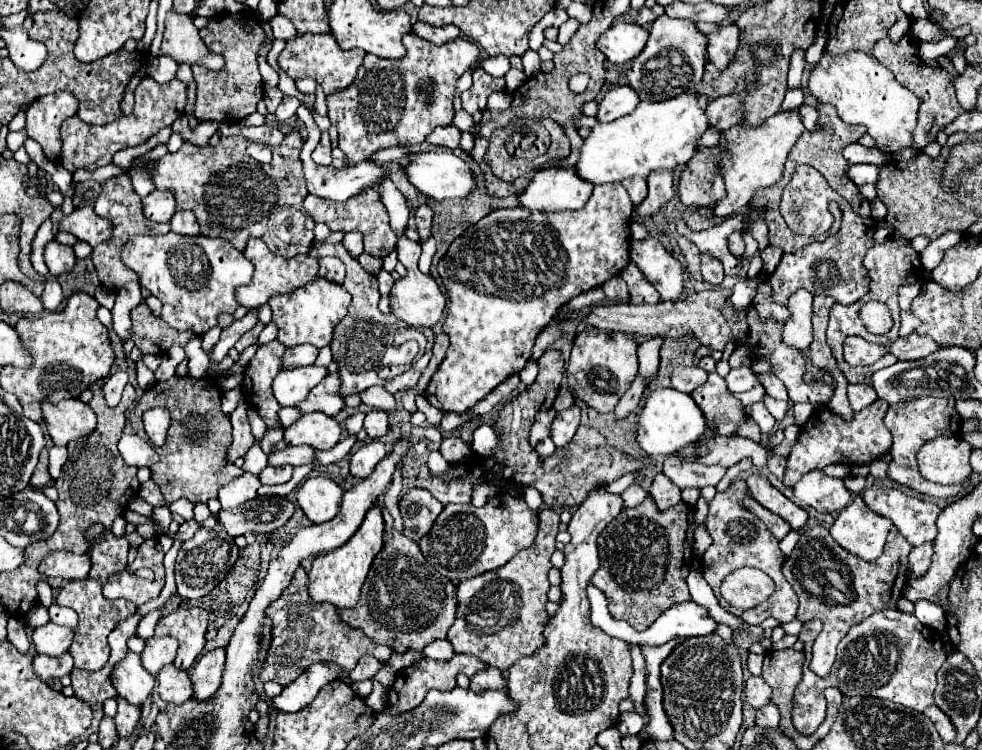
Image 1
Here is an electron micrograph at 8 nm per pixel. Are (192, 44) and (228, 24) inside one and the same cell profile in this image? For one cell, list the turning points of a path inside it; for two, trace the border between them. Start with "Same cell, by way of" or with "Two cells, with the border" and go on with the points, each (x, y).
Two cells, with the border (191, 66), (200, 64), (210, 71), (219, 71), (219, 68), (223, 67), (223, 57), (207, 50), (206, 44), (200, 37), (199, 30)

